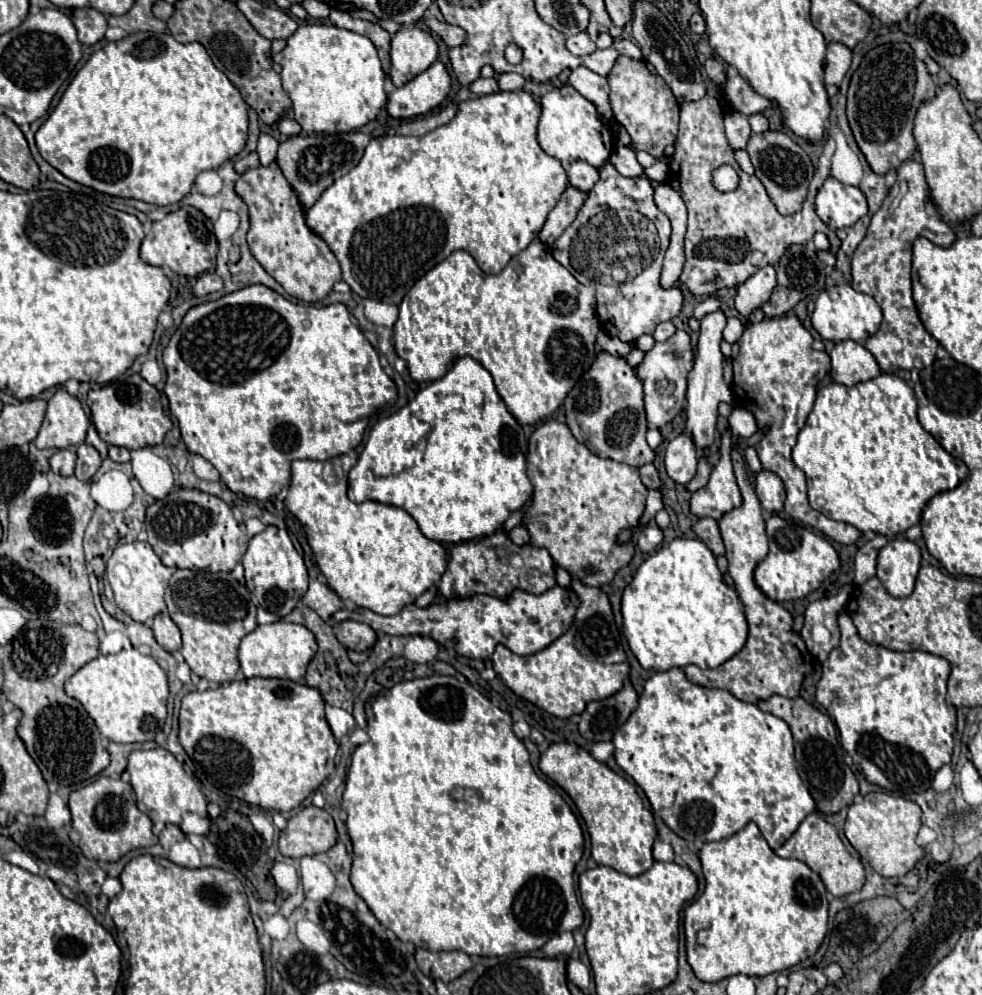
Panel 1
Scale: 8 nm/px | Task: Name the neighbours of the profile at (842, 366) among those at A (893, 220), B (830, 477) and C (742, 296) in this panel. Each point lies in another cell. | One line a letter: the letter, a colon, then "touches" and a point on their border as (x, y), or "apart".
A: touches (873, 356)
B: touches (854, 384)
C: apart

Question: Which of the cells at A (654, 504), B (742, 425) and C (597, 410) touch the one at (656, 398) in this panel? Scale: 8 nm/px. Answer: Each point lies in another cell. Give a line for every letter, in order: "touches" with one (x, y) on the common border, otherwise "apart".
A: apart
B: apart
C: touches (642, 398)

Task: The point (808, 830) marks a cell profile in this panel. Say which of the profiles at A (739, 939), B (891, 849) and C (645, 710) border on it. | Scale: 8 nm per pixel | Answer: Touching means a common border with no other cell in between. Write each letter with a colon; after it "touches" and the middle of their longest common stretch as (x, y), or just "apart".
A: touches (807, 866)
B: touches (861, 860)
C: touches (795, 829)

